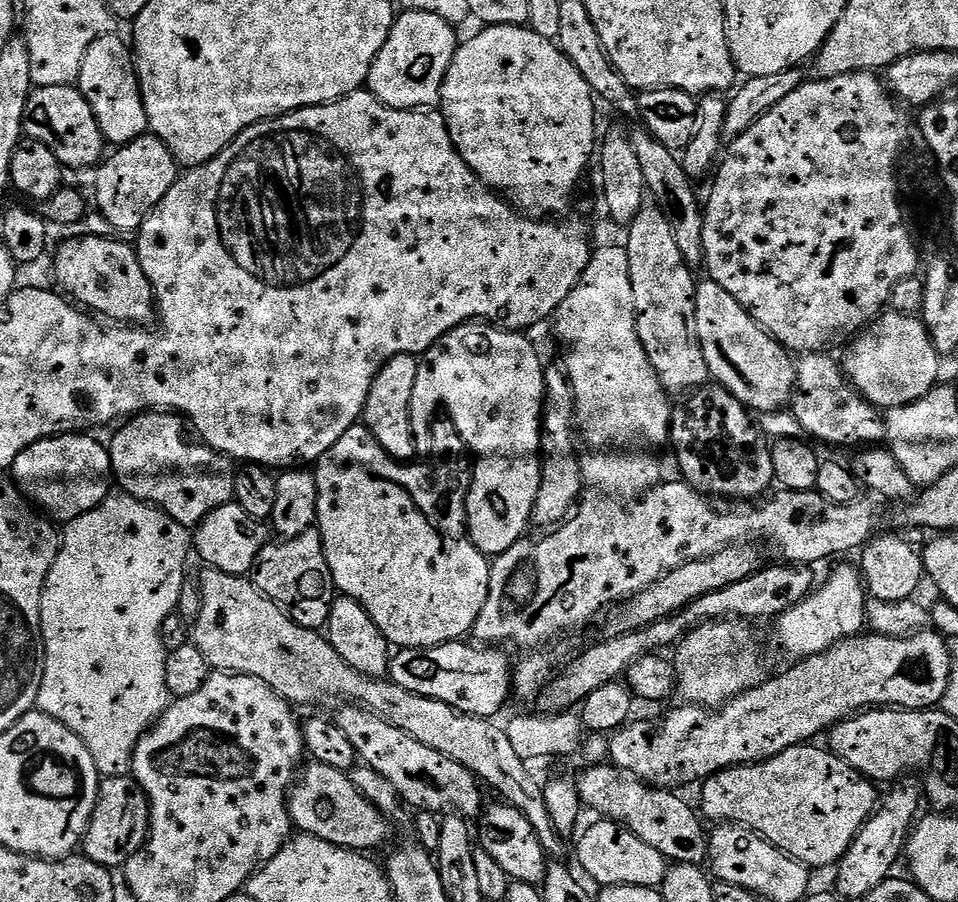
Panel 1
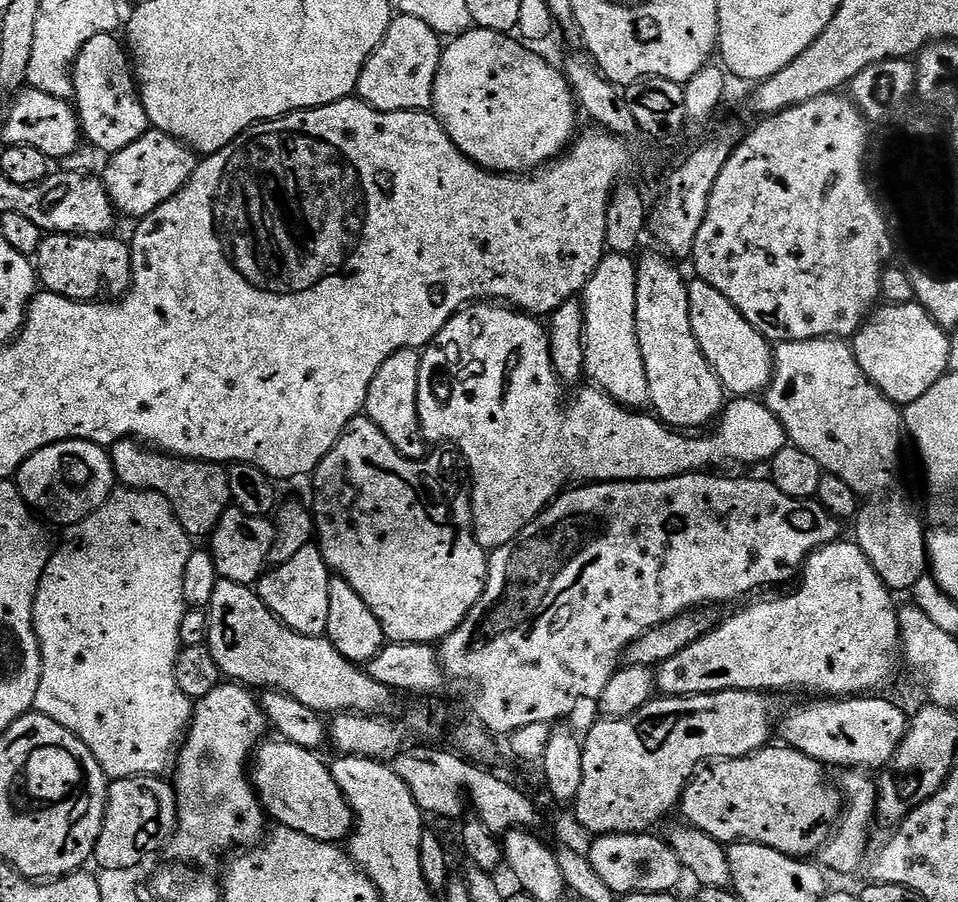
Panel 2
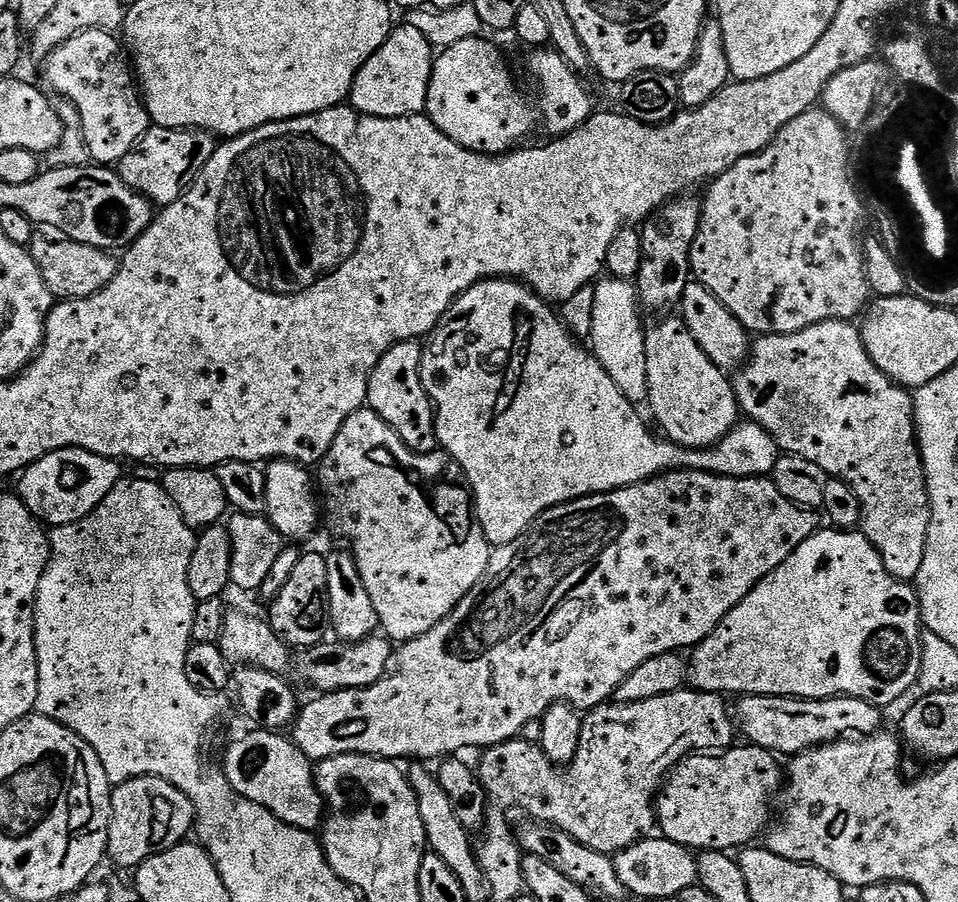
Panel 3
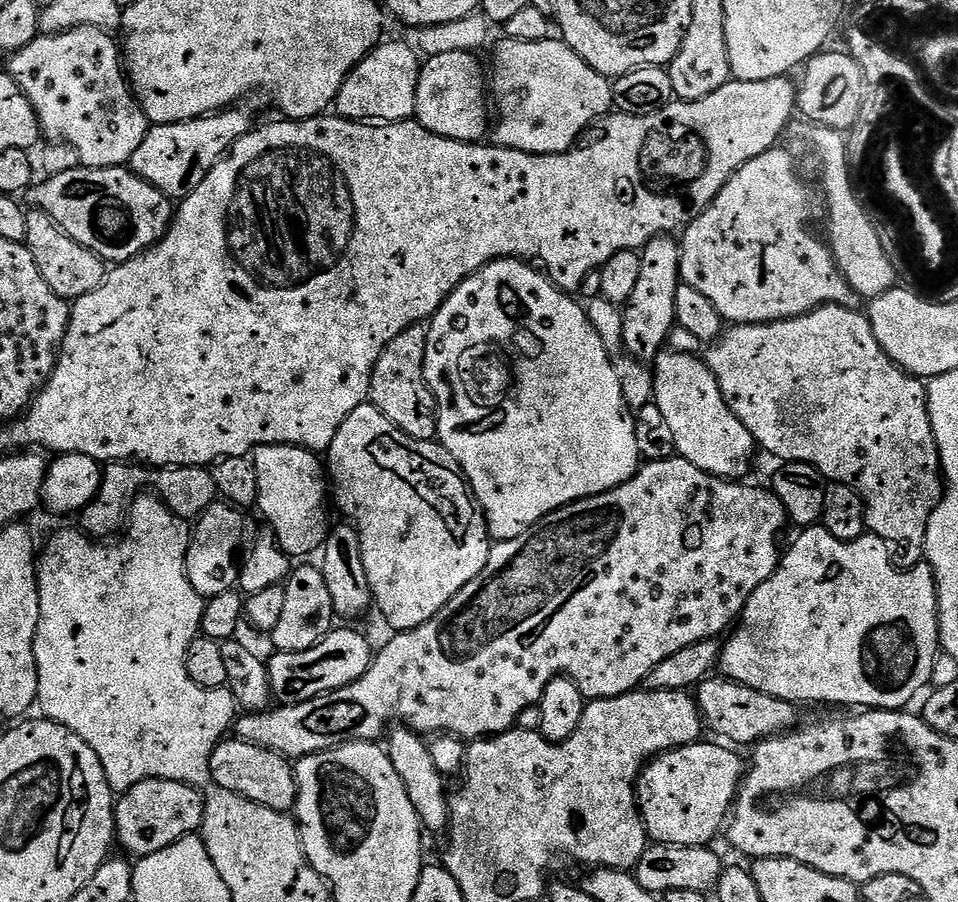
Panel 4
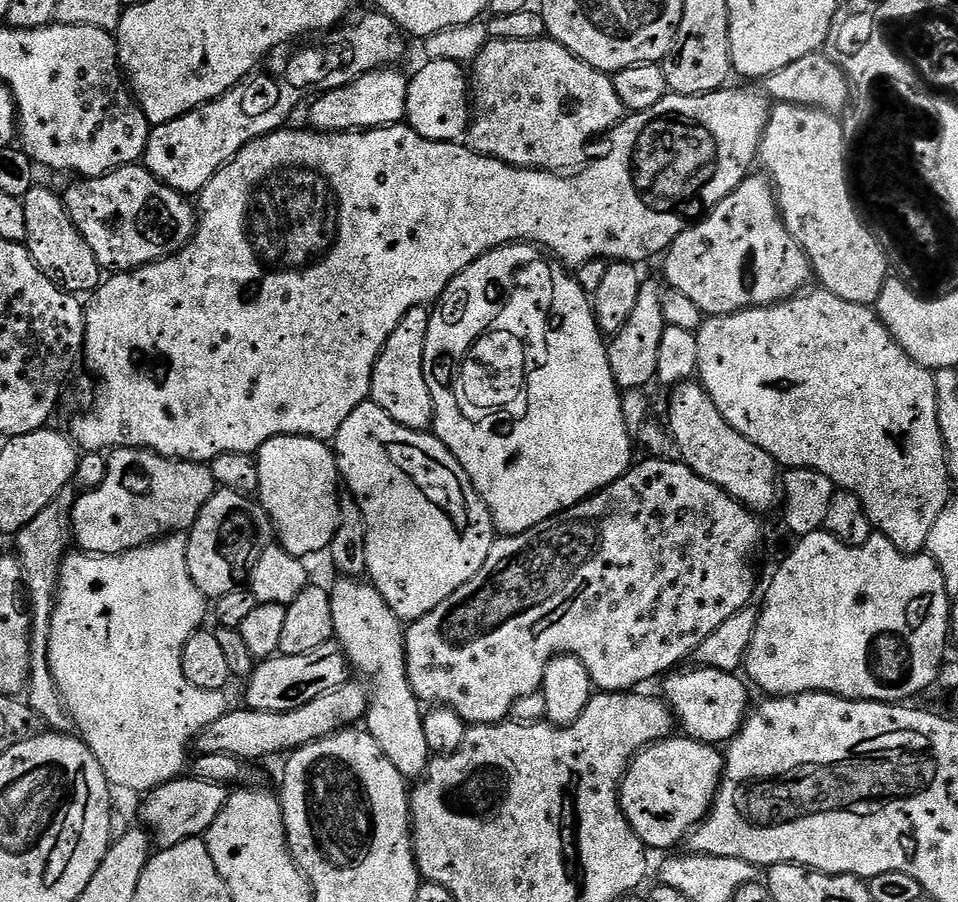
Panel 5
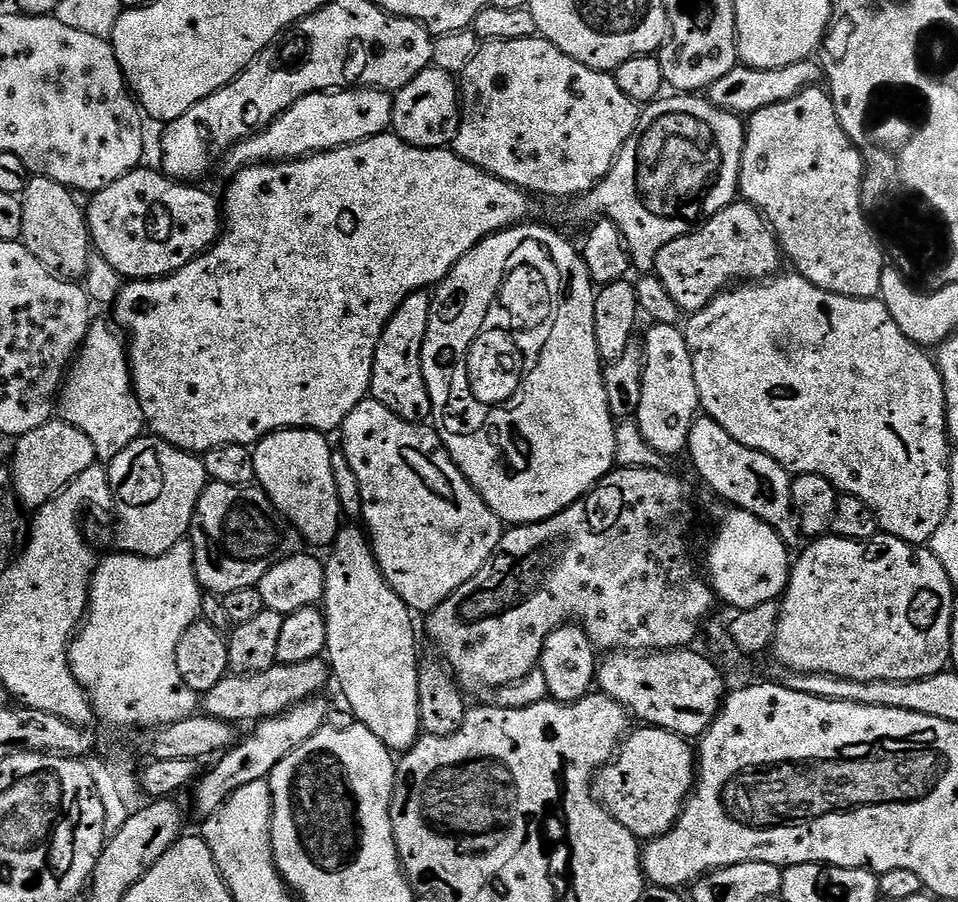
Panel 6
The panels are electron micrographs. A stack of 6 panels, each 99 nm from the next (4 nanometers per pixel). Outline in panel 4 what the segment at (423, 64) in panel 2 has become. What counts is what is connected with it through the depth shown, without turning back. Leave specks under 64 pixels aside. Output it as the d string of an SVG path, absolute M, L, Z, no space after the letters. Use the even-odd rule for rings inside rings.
M400 40L377 44L376 49L346 78L342 90L336 96L335 111L345 120L361 122L397 124L399 120L413 119L416 115L422 60L417 49L411 43L408 44Z

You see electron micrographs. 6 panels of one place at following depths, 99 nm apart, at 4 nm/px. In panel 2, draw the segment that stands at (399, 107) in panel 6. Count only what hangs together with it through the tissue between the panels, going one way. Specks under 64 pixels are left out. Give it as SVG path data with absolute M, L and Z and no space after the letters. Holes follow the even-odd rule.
M473 26L460 36L449 39L446 47L440 53L438 74L434 78L431 111L436 119L440 121L440 125L446 130L448 137L454 142L454 146L458 146L458 150L462 150L462 154L466 154L466 158L470 158L474 163L480 165L481 168L490 172L531 174L541 166L557 159L571 145L578 132L578 127L576 128L578 105L576 97L572 94L572 88L568 85L568 79L564 77L563 71L557 65L555 68L550 61L543 60L538 53L531 52L528 48L531 47L527 43L521 42L515 35Z

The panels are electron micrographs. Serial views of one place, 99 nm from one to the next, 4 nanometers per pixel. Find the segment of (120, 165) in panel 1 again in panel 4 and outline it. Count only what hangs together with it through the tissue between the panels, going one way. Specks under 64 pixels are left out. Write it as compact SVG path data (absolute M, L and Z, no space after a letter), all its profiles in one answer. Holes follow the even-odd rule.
M233 106L211 116L188 120L185 124L157 124L149 127L146 138L142 138L142 146L134 150L130 171L150 182L150 186L157 188L163 196L176 202L183 200L198 190L198 186L202 186L202 178L206 178L216 163L227 156L228 150L252 131L252 116L242 109Z

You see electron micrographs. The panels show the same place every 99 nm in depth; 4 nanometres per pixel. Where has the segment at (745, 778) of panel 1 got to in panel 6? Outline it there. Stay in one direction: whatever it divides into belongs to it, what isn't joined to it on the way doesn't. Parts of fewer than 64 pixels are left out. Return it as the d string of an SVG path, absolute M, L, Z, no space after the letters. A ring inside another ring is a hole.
M640 726L637 732L636 729L629 731L614 759L597 772L594 791L600 803L609 814L618 818L618 822L622 822L622 826L626 826L626 830L630 830L630 834L634 834L637 840L647 842L666 835L675 826L680 813L685 811L698 771L697 753L693 745L691 748L688 744L691 743L685 737L664 728Z

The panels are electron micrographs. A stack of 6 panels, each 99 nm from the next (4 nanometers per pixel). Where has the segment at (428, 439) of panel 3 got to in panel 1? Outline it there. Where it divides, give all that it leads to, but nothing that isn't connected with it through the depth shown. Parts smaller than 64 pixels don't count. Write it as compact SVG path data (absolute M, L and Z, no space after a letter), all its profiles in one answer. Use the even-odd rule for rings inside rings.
M395 356L382 366L380 373L370 386L370 394L366 394L366 406L362 423L374 434L378 446L390 454L392 460L412 462L417 459L414 430L410 418L410 402L414 398L414 382L418 378L419 359L416 356Z

